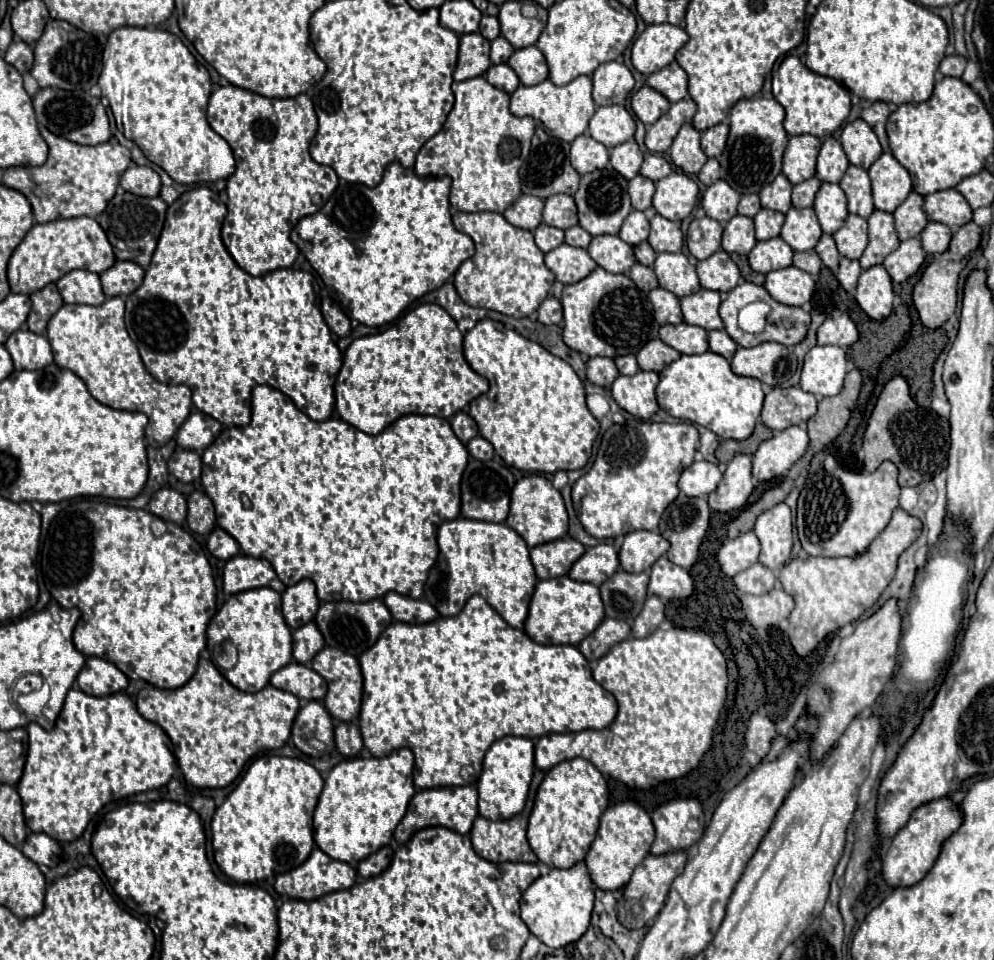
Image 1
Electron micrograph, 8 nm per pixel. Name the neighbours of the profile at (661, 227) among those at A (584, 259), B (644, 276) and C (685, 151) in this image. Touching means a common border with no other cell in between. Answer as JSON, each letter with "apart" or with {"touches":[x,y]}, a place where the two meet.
{"A":"apart","B":"apart","C":"apart"}

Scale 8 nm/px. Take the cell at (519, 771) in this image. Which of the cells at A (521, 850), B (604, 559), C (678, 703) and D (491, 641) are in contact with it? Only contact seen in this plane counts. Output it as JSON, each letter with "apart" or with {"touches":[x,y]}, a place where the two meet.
{"A":{"touches":[519,811]},"B":"apart","C":{"touches":[534,756]},"D":{"touches":[499,739]}}

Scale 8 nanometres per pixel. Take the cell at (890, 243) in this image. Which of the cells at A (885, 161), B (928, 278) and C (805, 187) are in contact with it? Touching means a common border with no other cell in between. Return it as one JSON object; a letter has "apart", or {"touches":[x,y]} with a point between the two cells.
{"A":{"touches":[884,211]},"B":"apart","C":"apart"}

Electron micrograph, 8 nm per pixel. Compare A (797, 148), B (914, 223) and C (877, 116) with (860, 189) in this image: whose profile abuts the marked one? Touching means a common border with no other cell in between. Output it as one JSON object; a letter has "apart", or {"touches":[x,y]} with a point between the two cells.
{"A":"apart","B":"apart","C":"apart"}

